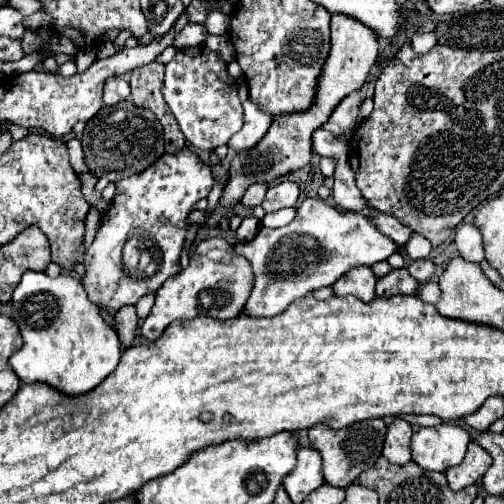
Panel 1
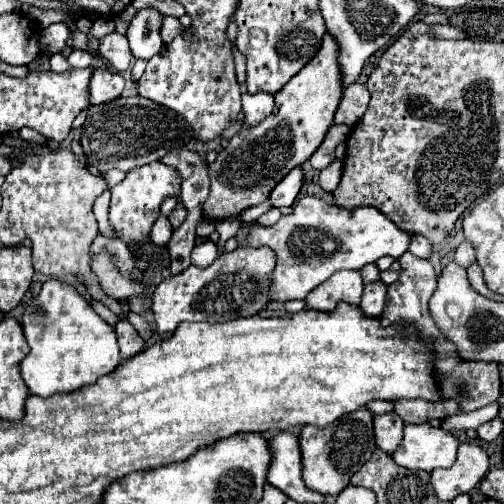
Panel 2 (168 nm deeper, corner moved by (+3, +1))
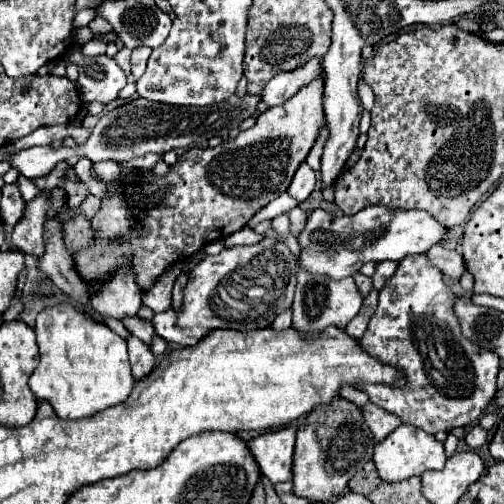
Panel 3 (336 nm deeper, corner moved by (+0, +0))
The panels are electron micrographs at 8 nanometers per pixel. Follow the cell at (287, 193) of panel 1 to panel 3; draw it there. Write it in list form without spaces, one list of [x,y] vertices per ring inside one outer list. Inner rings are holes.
[[[303,161],[303,163],[299,165],[299,171],[295,173],[295,177],[293,177],[287,193],[289,193],[291,197],[295,197],[297,201],[305,201],[305,199],[311,195],[313,187],[315,187],[315,171]]]

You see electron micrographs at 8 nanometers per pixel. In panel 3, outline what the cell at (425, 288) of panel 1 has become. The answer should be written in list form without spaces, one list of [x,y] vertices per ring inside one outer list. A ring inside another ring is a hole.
[[[405,255],[397,263],[397,271],[391,279],[387,279],[385,287],[379,291],[379,305],[375,315],[369,321],[365,335],[359,339],[359,345],[371,357],[379,357],[385,365],[399,369],[405,377],[405,385],[365,385],[359,391],[367,393],[369,401],[377,407],[397,415],[405,425],[413,425],[423,429],[425,433],[435,435],[437,431],[451,431],[453,427],[467,427],[475,423],[481,413],[489,407],[491,399],[497,391],[497,371],[499,371],[499,357],[493,351],[481,351],[479,345],[469,343],[463,337],[459,327],[459,317],[453,311],[455,295],[443,281],[443,273],[431,265],[425,255]]]

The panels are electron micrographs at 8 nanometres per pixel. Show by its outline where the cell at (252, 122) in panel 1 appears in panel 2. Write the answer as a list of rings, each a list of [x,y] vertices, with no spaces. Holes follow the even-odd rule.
[[[268,92],[244,94],[242,96],[242,110],[244,110],[242,128],[258,126],[258,122],[264,122],[264,118],[268,118],[272,108],[274,108],[274,96],[272,94],[268,94]]]

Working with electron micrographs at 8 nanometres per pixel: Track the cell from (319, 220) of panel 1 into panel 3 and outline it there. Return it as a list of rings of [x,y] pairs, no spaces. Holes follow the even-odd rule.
[[[381,203],[369,205],[351,217],[331,217],[323,209],[315,209],[299,235],[301,265],[311,273],[345,279],[355,275],[367,261],[399,261],[409,253],[427,253],[445,239],[447,231],[449,229],[433,215],[427,215],[427,211],[397,211],[383,207]]]

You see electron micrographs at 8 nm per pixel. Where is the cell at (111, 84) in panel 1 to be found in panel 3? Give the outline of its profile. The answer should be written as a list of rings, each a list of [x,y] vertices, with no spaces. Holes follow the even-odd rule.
[[[75,49],[65,59],[65,65],[71,63],[79,67],[77,87],[79,87],[79,97],[85,103],[93,101],[111,103],[127,83],[121,67],[107,55],[89,57],[81,55],[81,49]]]

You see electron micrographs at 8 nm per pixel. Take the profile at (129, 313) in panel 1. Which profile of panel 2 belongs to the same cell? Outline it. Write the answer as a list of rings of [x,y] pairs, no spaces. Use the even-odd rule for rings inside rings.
[[[124,318],[114,326],[116,334],[118,334],[118,346],[120,346],[120,356],[122,360],[132,358],[134,354],[138,354],[144,348],[144,340],[142,336],[136,332],[136,328]]]

